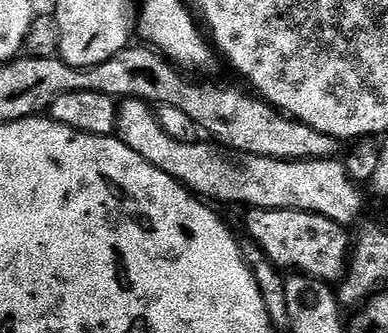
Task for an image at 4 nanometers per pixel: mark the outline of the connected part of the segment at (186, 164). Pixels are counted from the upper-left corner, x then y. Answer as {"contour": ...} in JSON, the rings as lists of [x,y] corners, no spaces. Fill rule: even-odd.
{"contour":[[[125,100],[119,105],[115,135],[123,144],[130,146],[134,154],[142,154],[150,166],[158,166],[158,170],[170,174],[170,178],[184,185],[189,192],[217,205],[248,204],[249,209],[302,210],[310,214],[322,214],[322,218],[330,218],[345,226],[352,226],[364,212],[364,196],[360,193],[363,191],[353,184],[343,163],[336,158],[275,160],[265,156],[245,155],[236,159],[208,142],[174,142],[174,138],[162,130],[153,105],[145,100]]]}

